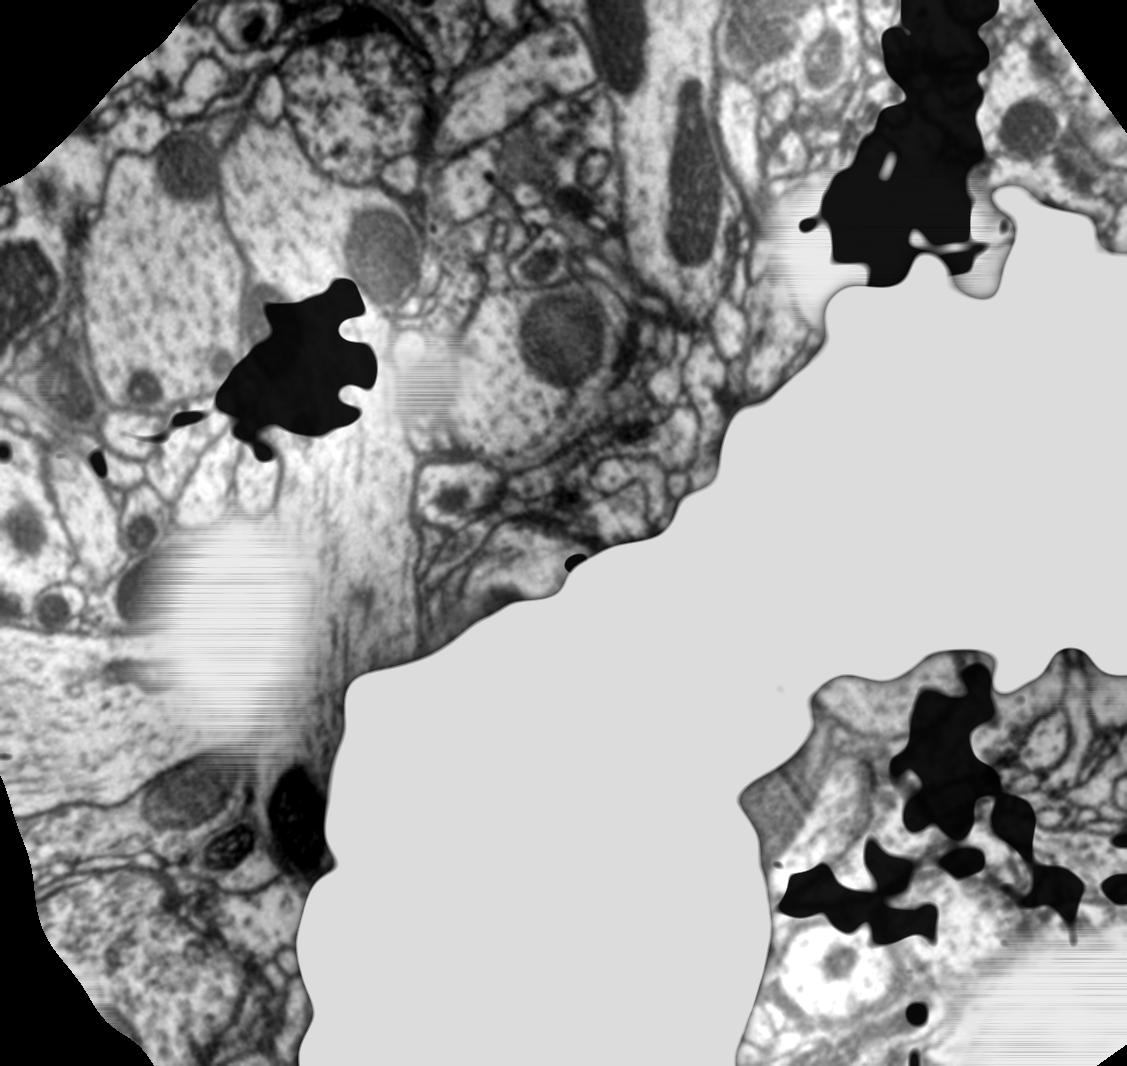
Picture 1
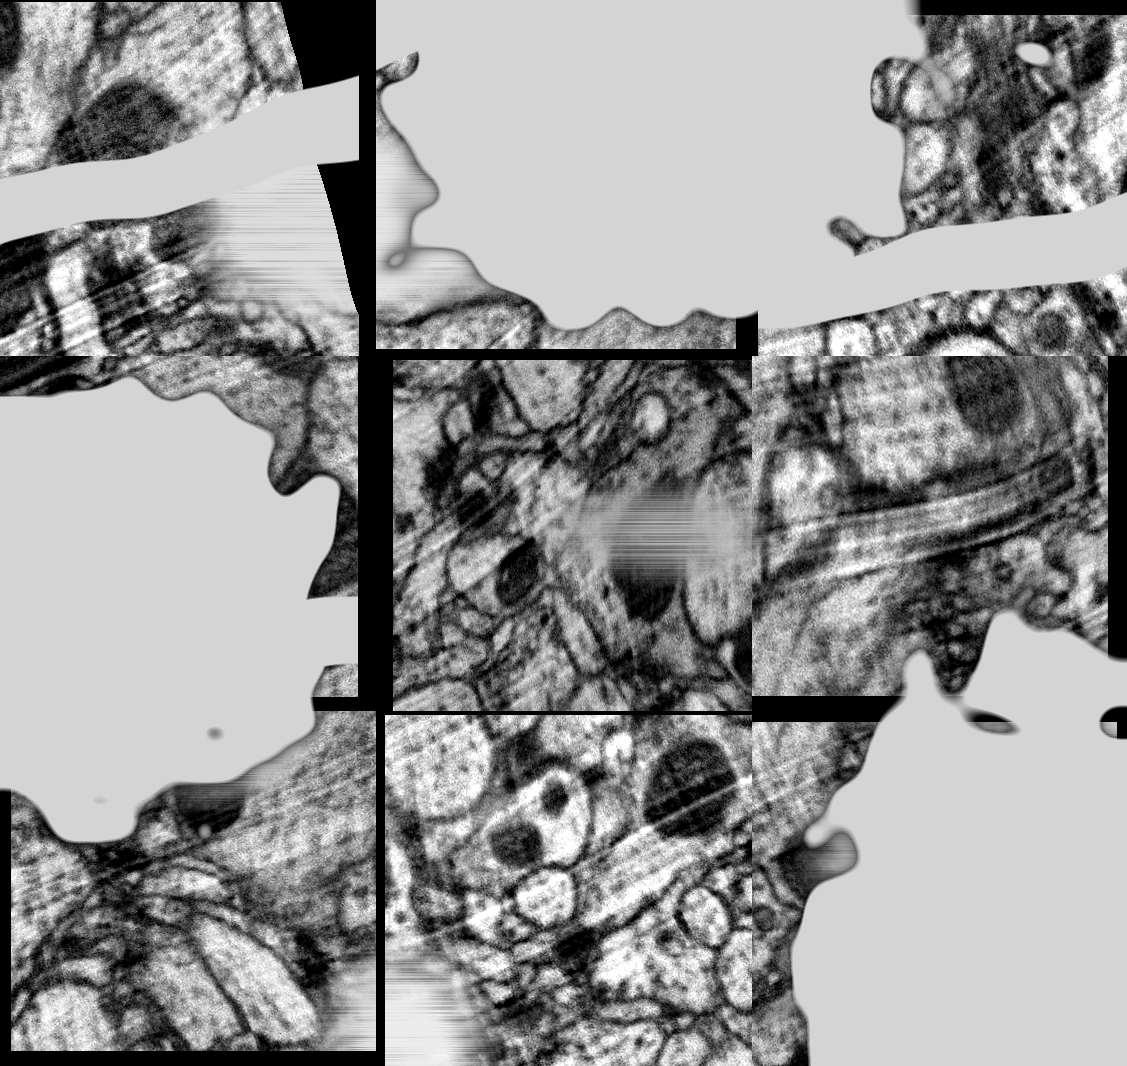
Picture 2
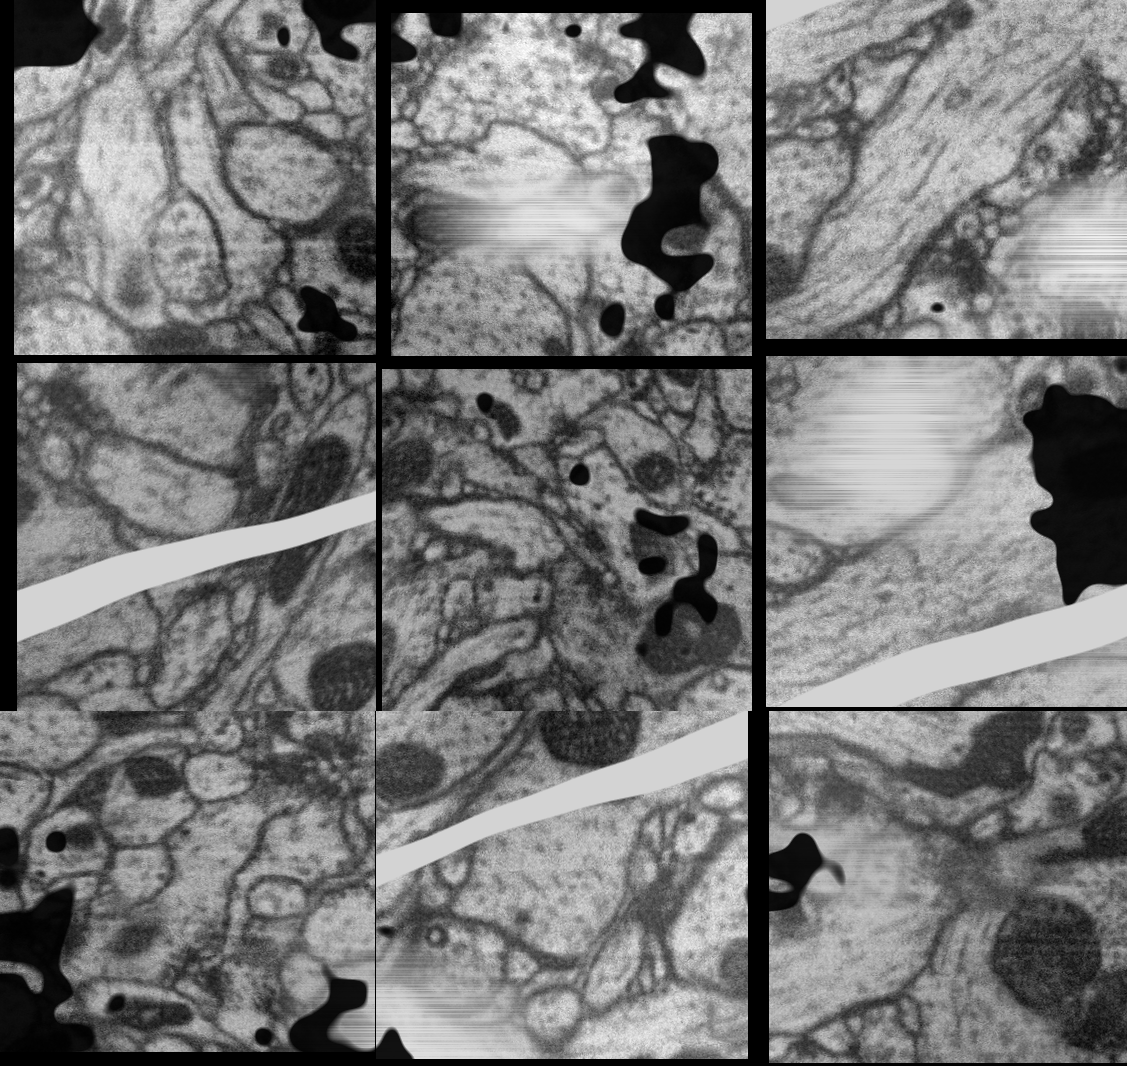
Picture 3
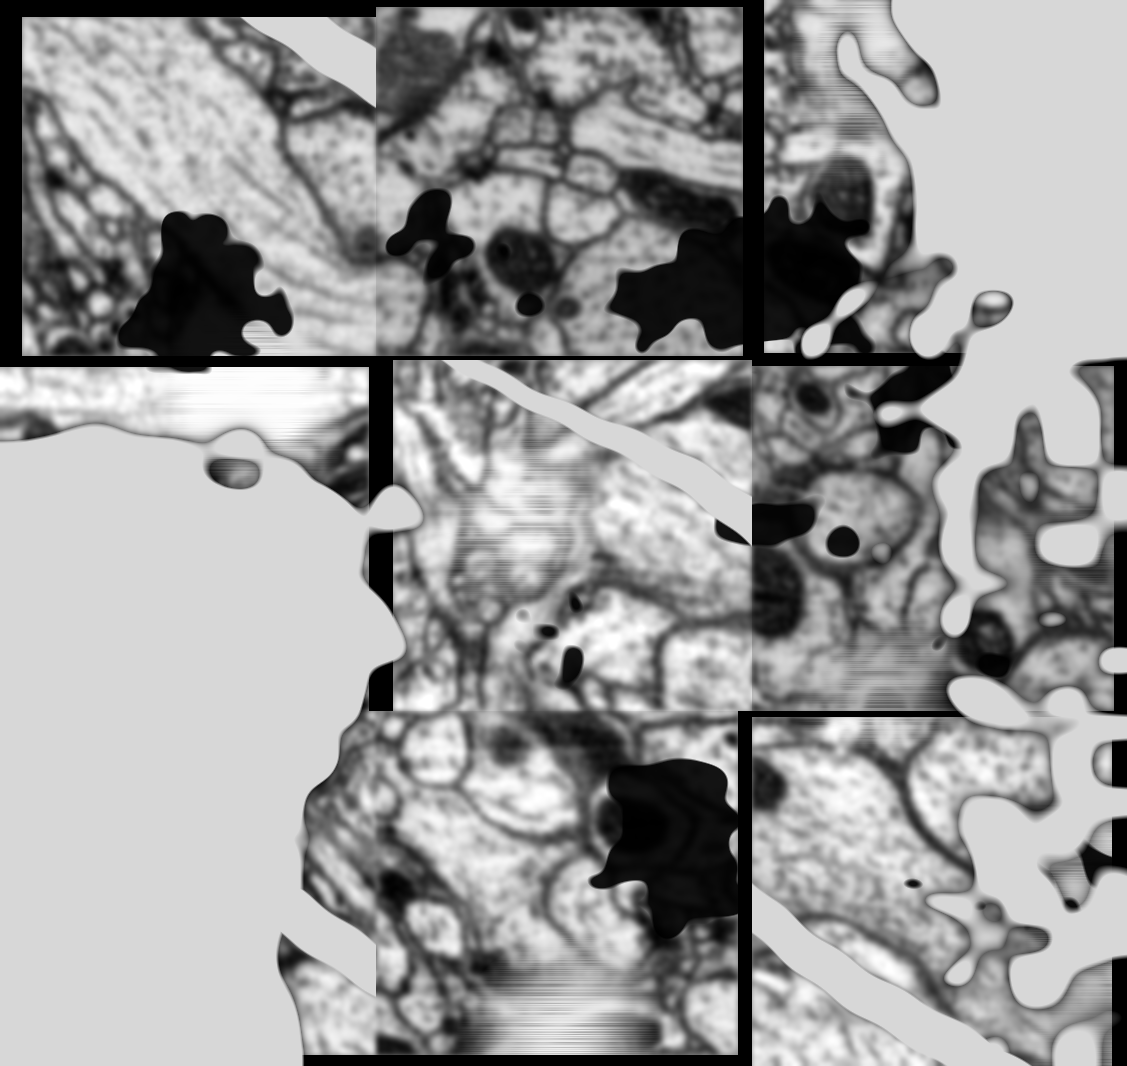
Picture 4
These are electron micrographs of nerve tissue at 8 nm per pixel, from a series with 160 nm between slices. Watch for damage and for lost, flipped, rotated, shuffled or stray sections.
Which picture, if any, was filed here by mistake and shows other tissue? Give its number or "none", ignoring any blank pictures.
none

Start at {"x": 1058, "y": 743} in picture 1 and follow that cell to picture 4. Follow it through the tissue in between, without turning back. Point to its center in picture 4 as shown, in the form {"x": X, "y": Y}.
{"x": 433, "y": 751}

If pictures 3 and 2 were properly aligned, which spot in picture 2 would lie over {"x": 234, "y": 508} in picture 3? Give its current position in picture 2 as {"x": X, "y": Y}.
{"x": 280, "y": 1028}

